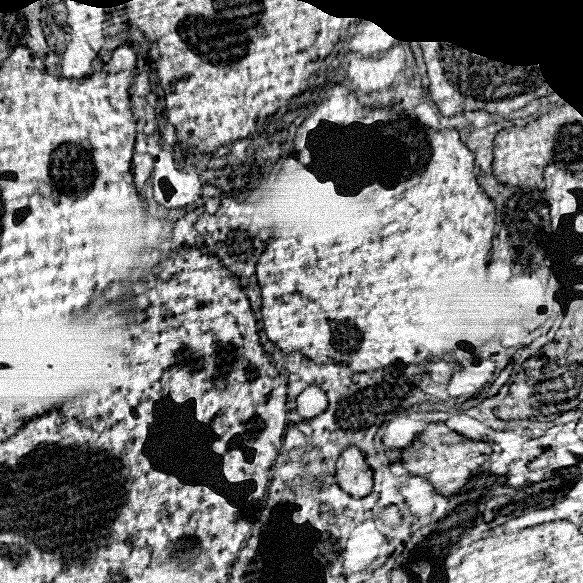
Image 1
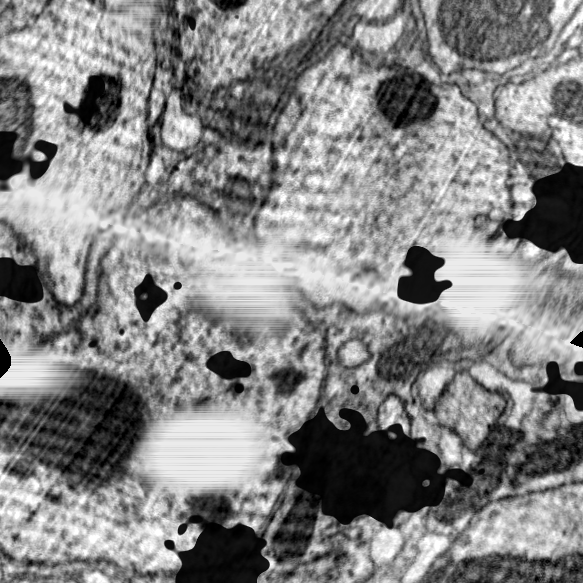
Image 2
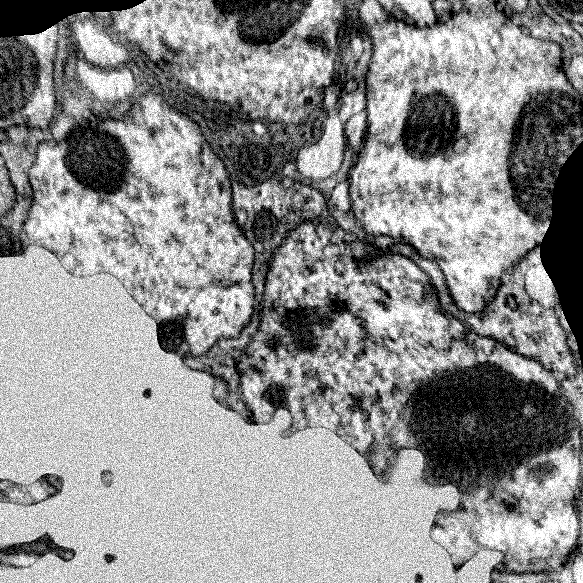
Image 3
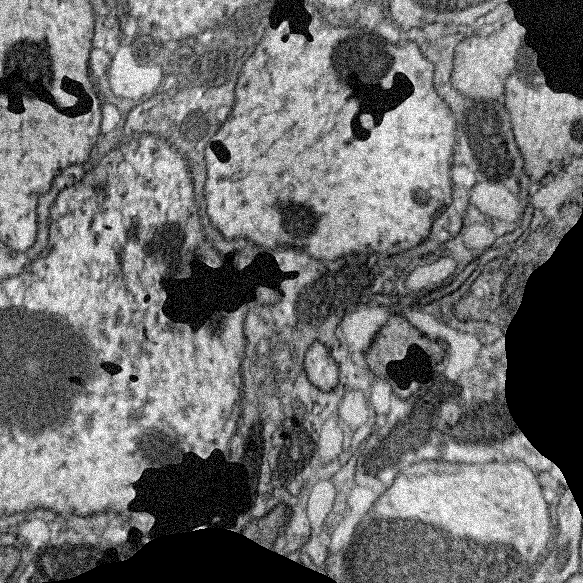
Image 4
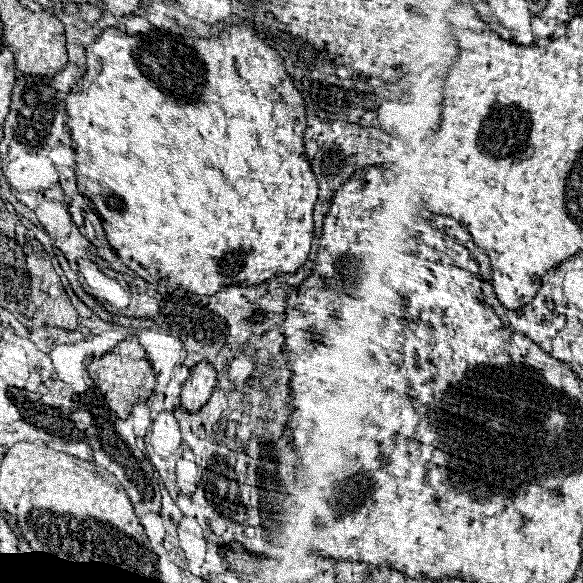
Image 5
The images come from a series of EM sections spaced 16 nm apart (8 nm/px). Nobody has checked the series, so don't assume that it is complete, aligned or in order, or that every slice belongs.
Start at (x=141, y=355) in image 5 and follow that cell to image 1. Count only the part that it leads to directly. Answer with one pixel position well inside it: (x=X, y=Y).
(x=445, y=457)

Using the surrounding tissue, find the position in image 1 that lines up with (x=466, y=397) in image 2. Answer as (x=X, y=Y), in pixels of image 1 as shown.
(x=443, y=447)

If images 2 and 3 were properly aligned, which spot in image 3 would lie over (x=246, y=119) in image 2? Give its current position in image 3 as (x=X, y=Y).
(x=251, y=159)

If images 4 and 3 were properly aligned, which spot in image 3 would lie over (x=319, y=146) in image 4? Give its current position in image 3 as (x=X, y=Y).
(x=150, y=261)

